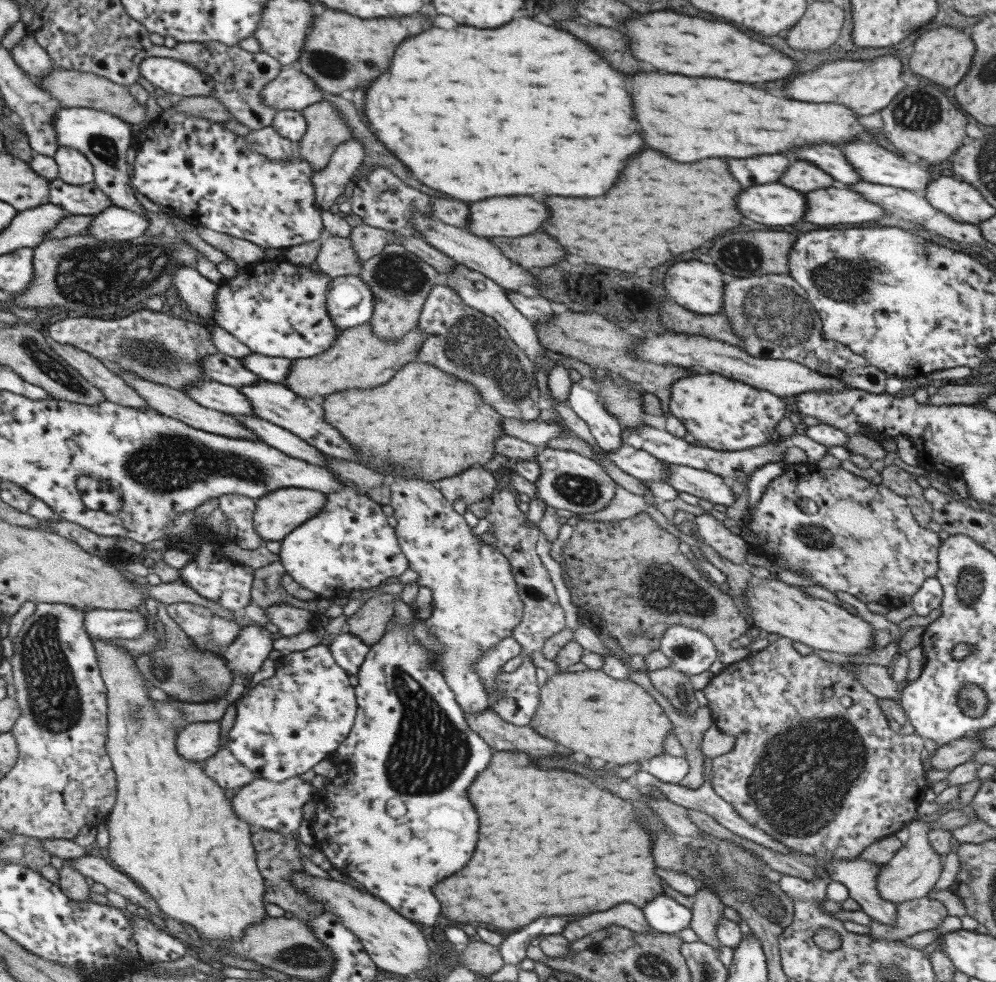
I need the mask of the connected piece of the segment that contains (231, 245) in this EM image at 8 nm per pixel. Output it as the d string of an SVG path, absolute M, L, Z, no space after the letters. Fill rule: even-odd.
M200 225L195 226L195 230L206 244L210 244L210 246L214 246L216 250L224 252L224 254L234 259L240 266L248 265L249 262L258 262L261 258L264 258L264 254L266 254L264 248L249 240L216 232L211 228Z

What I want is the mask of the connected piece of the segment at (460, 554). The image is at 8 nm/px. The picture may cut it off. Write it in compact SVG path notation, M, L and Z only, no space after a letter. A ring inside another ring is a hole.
M396 478L394 480L389 480L389 487L391 488L391 505L394 509L394 515L396 517L396 528L395 534L398 540L398 545L404 554L404 557L407 559L410 570L418 573L418 579L416 583L419 587L426 587L432 591L432 602L433 609L431 610L431 616L427 619L422 620L423 624L425 624L425 628L427 628L427 632L431 634L431 636L435 636L439 642L442 643L442 647L444 650L440 652L440 656L438 656L437 662L439 662L439 666L441 666L441 673L444 675L445 681L448 683L448 686L452 689L452 692L455 694L456 702L460 705L460 708L466 713L477 713L480 711L488 710L488 696L485 693L484 685L480 680L479 674L475 669L475 664L479 662L482 657L484 657L484 653L488 651L488 649L495 648L496 645L501 640L508 638L513 633L513 630L517 628L518 623L521 621L523 615L523 602L519 597L518 591L516 591L516 580L514 580L514 574L512 574L511 564L504 554L500 554L494 546L485 545L480 542L480 538L474 535L472 532L472 528L468 526L463 518L462 514L458 514L456 510L454 510L453 504L441 493L439 488L436 488L431 482L423 481L420 479L405 479Z

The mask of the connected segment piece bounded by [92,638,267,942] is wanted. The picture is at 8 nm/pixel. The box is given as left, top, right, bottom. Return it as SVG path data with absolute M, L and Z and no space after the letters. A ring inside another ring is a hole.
M92 638L92 644L107 688L109 733L105 747L118 781L115 805L104 822L110 836L109 848L104 851L107 859L146 890L166 916L190 924L195 937L241 940L251 924L267 917L265 878L257 867L249 824L233 811L226 790L205 773L202 763L185 760L177 753L178 730L161 723L158 702L149 697L134 657L111 639Z

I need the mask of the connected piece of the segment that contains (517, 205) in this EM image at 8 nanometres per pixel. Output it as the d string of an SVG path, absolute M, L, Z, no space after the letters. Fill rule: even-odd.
M514 196L514 198L486 198L482 202L470 204L470 216L467 230L479 237L489 239L490 236L524 236L532 234L540 228L540 224L548 218L548 210L542 202L536 202L530 196Z

